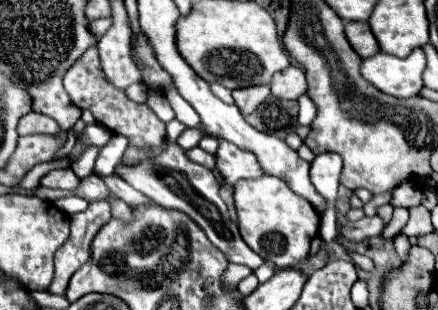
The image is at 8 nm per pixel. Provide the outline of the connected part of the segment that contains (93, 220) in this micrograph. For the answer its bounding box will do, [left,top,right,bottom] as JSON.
[48,200,110,294]

